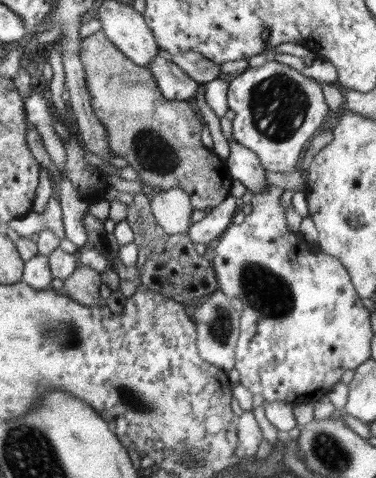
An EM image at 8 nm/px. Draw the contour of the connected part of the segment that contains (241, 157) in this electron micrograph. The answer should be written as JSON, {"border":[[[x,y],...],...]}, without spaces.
{"border":[[[234,138],[228,142],[230,154],[225,159],[226,169],[232,179],[243,183],[247,190],[266,190],[266,169],[260,165],[258,155]]]}

